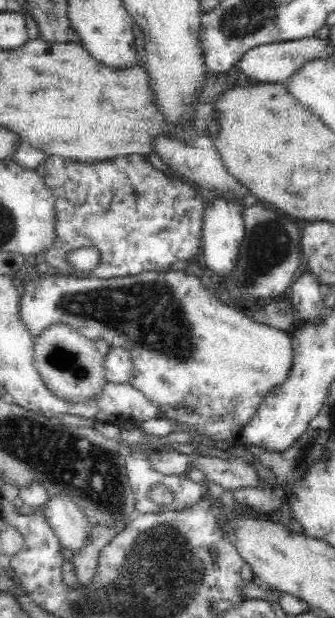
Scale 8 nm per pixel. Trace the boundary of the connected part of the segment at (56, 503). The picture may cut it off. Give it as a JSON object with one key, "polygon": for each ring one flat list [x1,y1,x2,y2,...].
{"polygon":[[48,495,42,514,57,535,60,548,75,552,86,543,90,531,89,520,67,495]]}

